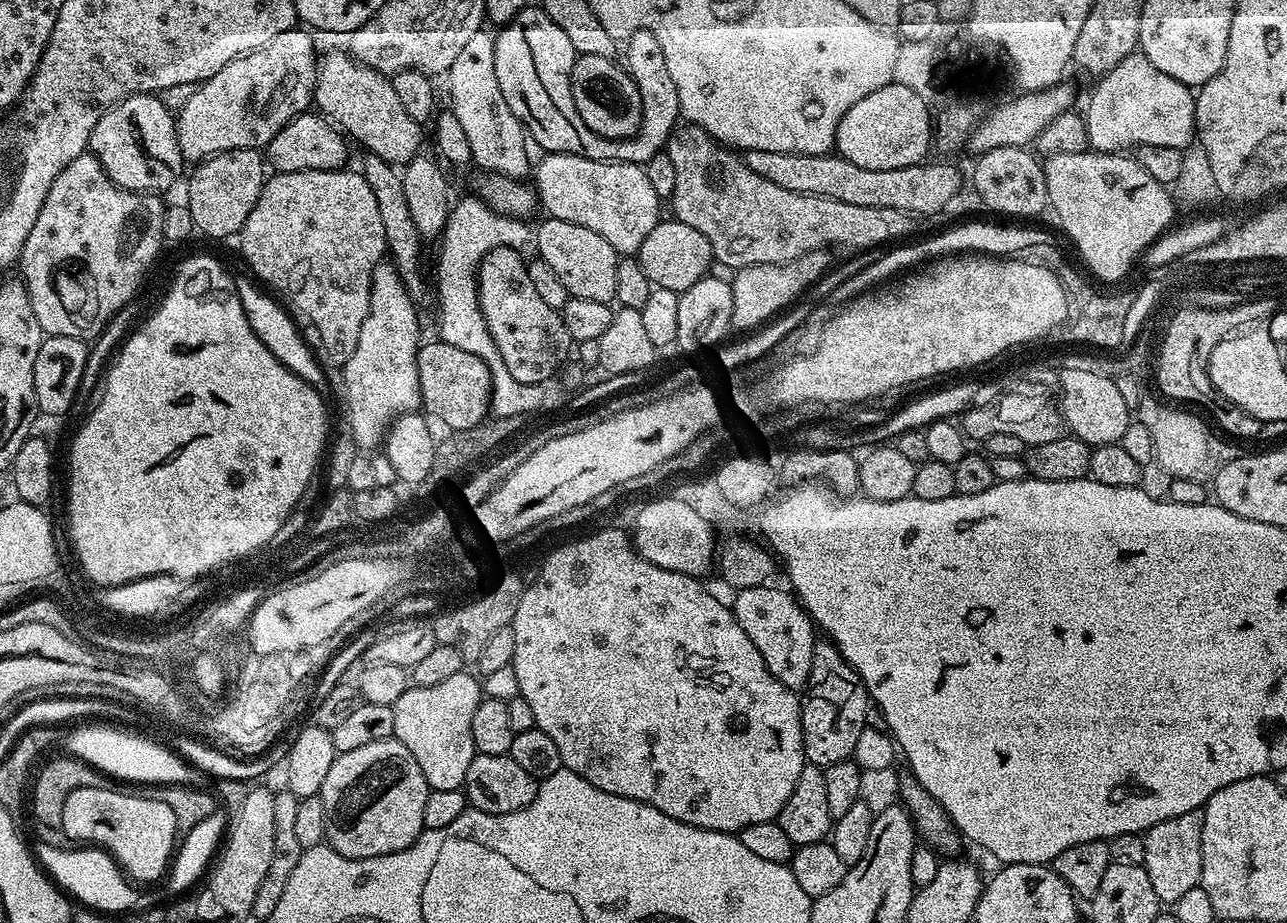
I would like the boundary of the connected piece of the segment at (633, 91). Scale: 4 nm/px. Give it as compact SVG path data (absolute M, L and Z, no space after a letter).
M598 54L577 55L572 67L572 93L574 94L574 106L578 114L582 114L582 122L594 130L604 140L625 140L636 135L638 126L642 122L642 102L640 92L636 89L631 75L619 68L617 61L610 57L599 57Z

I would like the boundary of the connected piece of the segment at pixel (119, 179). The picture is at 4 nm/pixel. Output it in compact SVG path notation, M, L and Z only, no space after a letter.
M139 92L118 102L90 134L88 151L102 162L106 174L128 192L164 194L176 180L176 171L186 164L178 146L176 116L162 106L159 95Z

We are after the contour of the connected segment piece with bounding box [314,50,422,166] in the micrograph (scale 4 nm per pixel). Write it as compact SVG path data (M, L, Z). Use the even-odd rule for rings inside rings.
M347 50L328 52L325 56L323 53L319 57L314 104L319 115L343 129L353 141L356 139L358 143L365 144L371 155L382 158L390 165L403 166L421 155L420 132L422 132L422 125L414 122L414 118L410 118L410 114L406 114L406 109L402 107L402 102L398 99L397 92L394 91L391 79L383 76L378 70L361 63L360 60L355 60L352 53Z

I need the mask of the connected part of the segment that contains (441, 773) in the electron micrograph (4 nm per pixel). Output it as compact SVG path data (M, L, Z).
M465 670L453 674L438 682L438 686L409 686L402 698L392 705L393 737L402 742L410 754L414 754L414 762L418 762L431 790L463 789L466 770L470 770L470 762L478 754L474 734L470 734L470 725L474 710L478 710L482 699L482 684L470 672Z

